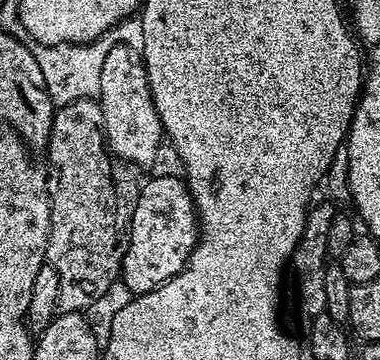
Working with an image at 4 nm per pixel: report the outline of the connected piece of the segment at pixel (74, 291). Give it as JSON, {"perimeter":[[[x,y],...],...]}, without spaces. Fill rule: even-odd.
{"perimeter":[[[84,97],[60,106],[54,112],[51,135],[47,146],[49,165],[49,234],[45,247],[45,261],[55,267],[59,275],[57,307],[63,313],[79,313],[91,307],[107,287],[121,275],[122,242],[117,242],[117,213],[113,210],[113,165],[105,144],[103,111],[96,100]]]}

